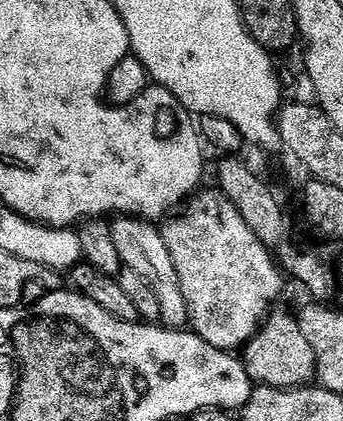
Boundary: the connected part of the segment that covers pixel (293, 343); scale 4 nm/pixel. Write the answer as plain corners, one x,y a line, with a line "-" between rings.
295,314
276,315
265,322
259,335
243,348
242,362
246,373
252,378
253,384
262,387
272,387
277,391
290,391
293,389
307,388
317,378
316,357
314,349
310,347
305,337
302,337
302,330
299,328
299,321

